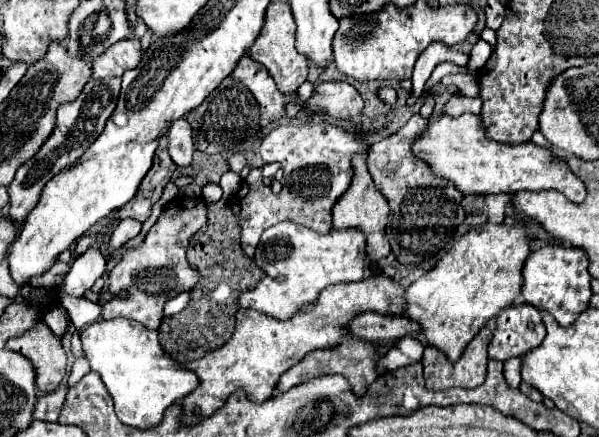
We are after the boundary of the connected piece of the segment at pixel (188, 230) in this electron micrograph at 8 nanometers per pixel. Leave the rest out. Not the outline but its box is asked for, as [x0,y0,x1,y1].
[102,198,208,328]

